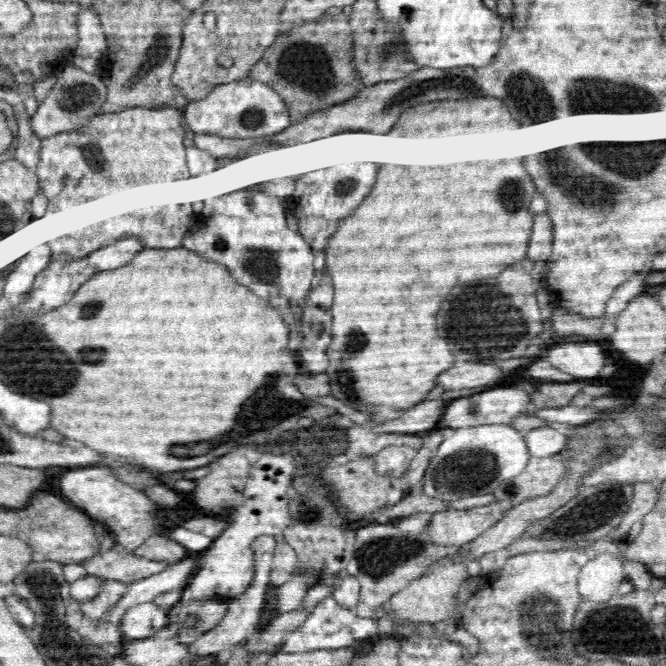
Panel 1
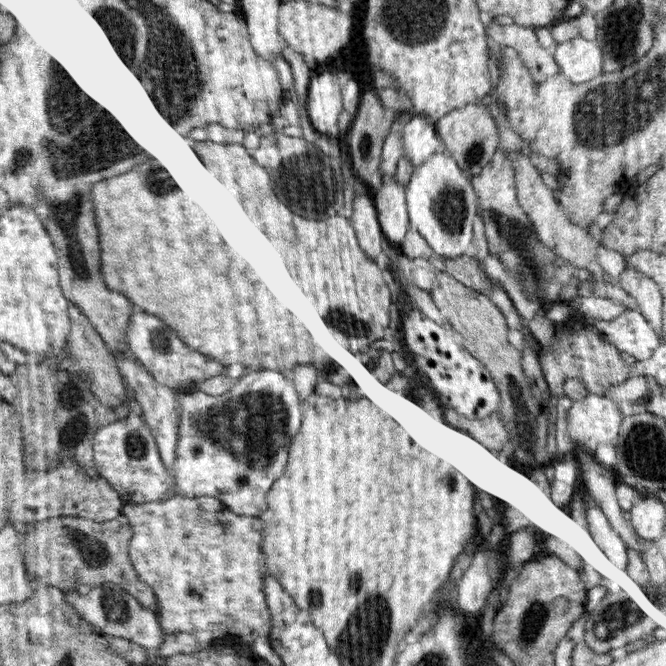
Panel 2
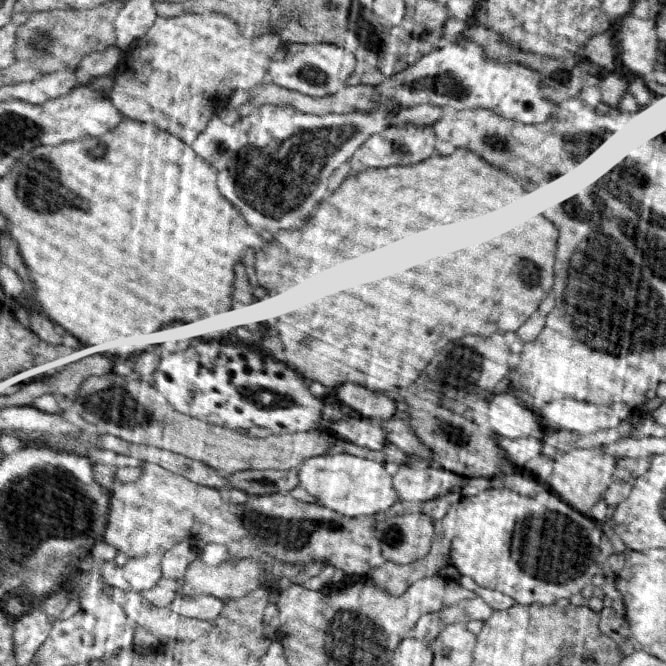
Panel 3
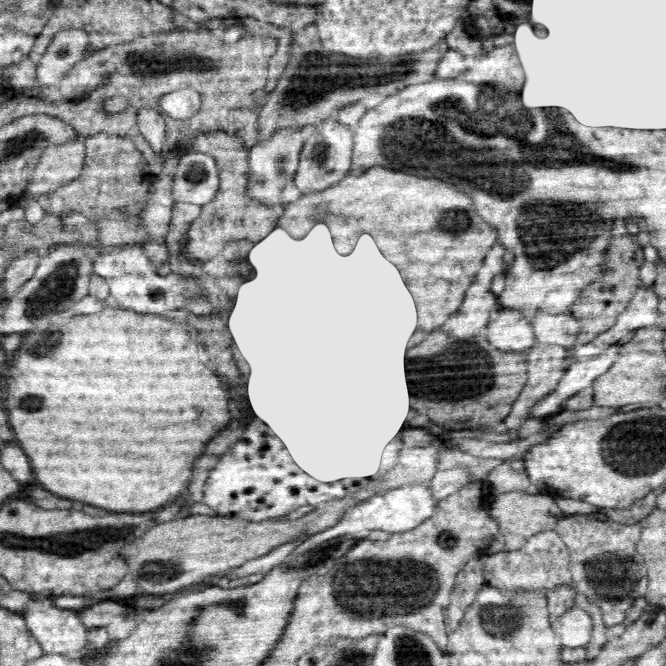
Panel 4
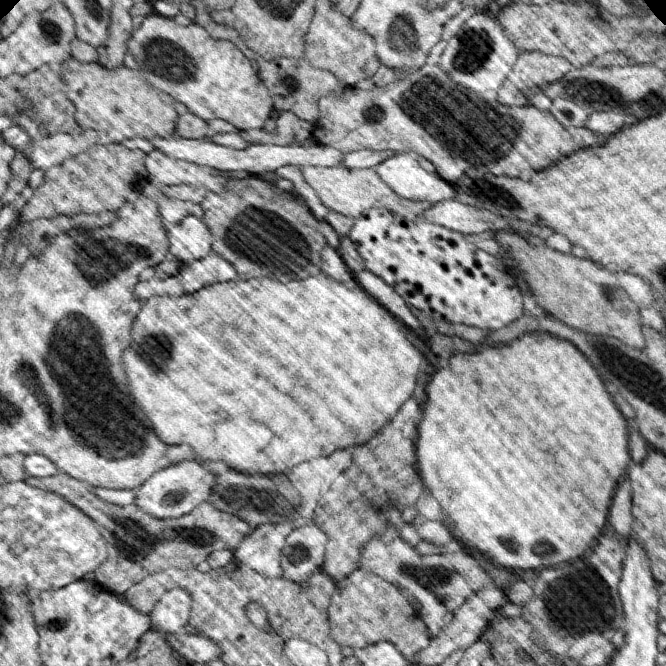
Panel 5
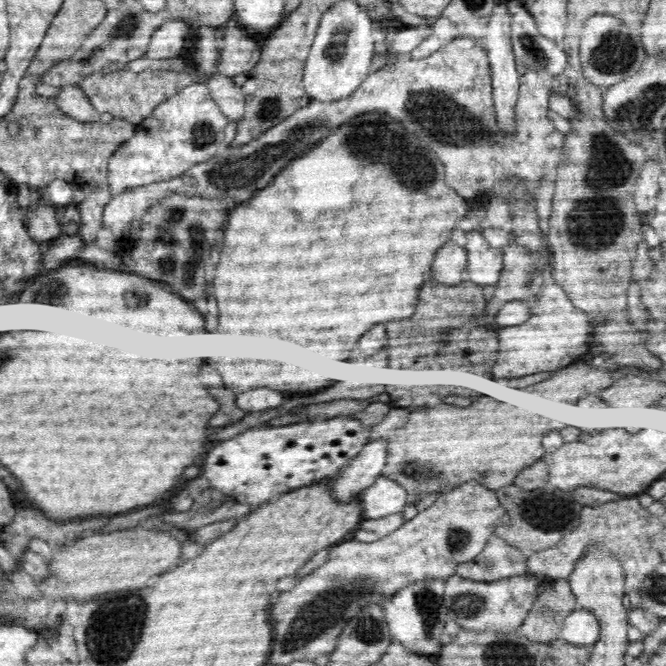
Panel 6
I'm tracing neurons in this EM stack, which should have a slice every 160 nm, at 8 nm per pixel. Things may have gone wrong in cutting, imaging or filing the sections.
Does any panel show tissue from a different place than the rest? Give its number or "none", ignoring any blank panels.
none

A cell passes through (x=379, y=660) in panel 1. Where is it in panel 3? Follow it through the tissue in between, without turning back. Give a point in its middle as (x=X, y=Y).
(x=165, y=624)

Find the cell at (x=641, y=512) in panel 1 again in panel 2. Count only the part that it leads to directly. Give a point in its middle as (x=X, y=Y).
(x=541, y=62)

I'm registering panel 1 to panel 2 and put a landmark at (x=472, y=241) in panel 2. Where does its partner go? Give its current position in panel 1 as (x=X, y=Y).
(x=426, y=501)

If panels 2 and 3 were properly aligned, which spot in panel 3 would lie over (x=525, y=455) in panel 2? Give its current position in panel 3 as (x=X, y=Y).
(x=106, y=387)

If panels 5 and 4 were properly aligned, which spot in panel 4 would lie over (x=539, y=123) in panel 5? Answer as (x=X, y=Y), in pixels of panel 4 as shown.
(x=325, y=646)

